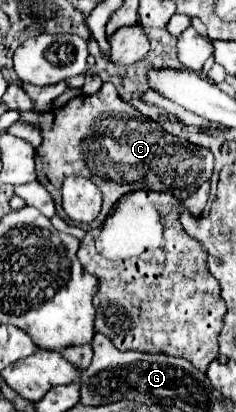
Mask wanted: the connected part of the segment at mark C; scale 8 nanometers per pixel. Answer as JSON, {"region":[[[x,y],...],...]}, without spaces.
{"region":[[[104,82],[102,90],[92,96],[76,96],[64,108],[56,108],[46,114],[20,111],[20,119],[38,124],[42,130],[42,144],[36,150],[36,174],[38,182],[54,198],[60,218],[64,216],[60,206],[60,186],[66,176],[78,174],[92,178],[92,182],[102,190],[102,210],[96,220],[78,224],[82,230],[98,228],[104,216],[112,210],[114,202],[128,192],[150,188],[156,192],[168,192],[176,198],[188,198],[212,176],[214,154],[208,148],[182,140],[166,132],[152,118],[142,116],[130,102],[118,96],[112,82]]]}

